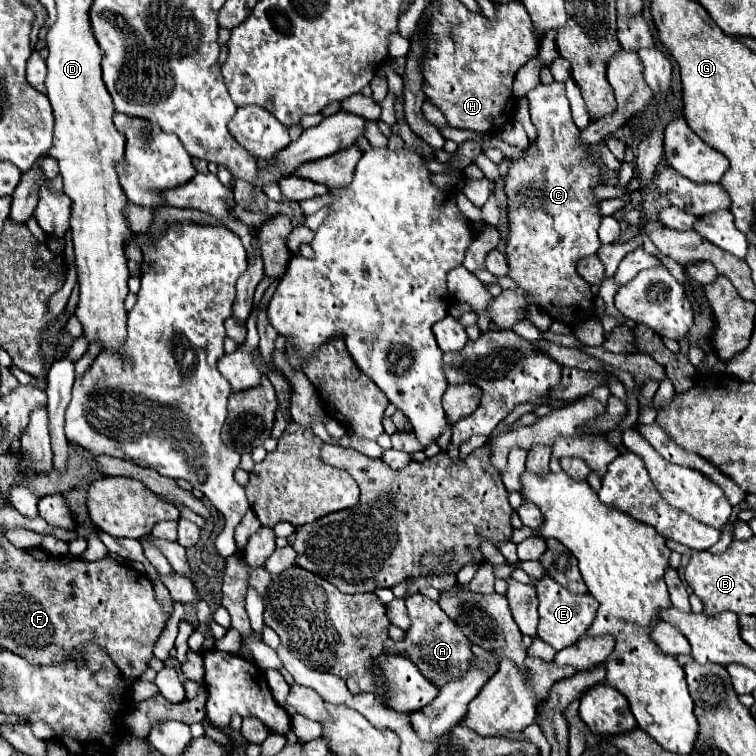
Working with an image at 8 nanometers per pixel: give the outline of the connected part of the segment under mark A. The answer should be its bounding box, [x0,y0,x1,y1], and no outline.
[406,593,474,687]

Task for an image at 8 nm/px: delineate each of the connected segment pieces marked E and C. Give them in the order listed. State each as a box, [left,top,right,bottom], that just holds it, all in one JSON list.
[[536,577,598,651],[490,81,602,329]]

